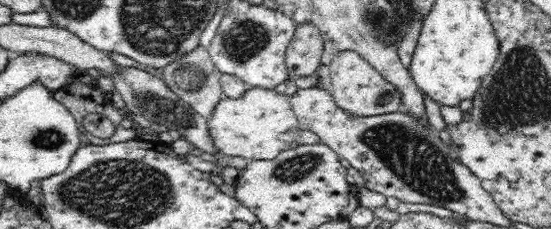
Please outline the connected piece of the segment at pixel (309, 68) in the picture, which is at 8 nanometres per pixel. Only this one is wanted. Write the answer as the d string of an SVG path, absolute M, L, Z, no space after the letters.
M313 23L296 25L286 50L286 65L290 77L309 76L319 68L324 55L324 38Z

